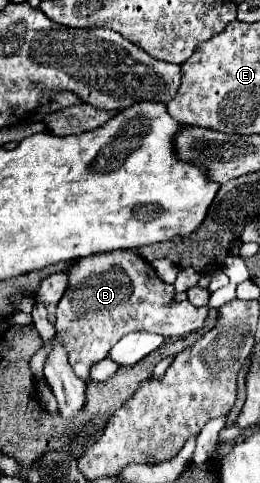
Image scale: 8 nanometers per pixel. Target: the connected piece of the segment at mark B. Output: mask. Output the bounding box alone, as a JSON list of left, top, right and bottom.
[55,251,209,383]

